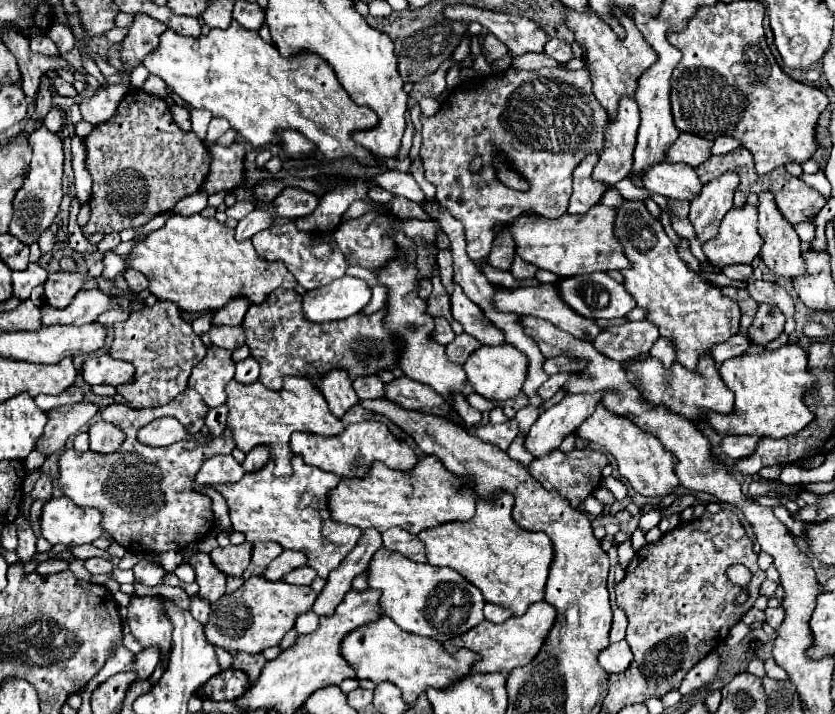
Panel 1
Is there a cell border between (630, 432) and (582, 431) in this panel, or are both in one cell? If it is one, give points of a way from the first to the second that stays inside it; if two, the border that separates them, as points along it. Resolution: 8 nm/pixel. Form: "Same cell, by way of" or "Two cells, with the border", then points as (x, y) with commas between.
Same cell, by way of (627, 427), (614, 431)

